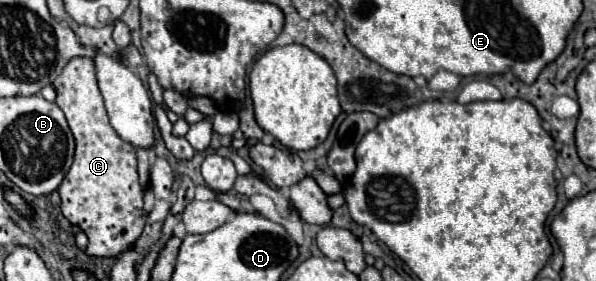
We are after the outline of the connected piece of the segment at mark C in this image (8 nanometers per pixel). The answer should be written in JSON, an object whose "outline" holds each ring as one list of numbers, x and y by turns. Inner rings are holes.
{"outline":[[90,57,70,59,62,75,54,81,54,89,56,105,64,111,76,139,74,163,58,187,62,197,62,215,88,235,88,255,116,257,142,235,148,217,142,209,144,189,138,183,136,149,126,141,120,141,108,121,94,61]]}

